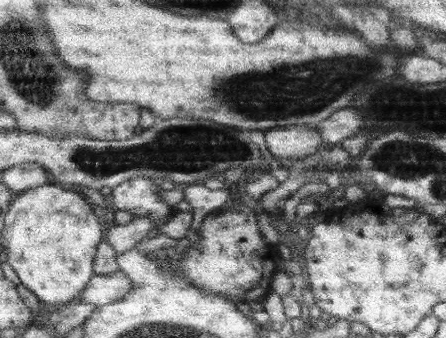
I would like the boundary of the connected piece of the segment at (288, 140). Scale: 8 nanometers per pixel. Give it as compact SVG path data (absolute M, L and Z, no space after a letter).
M290 125L263 132L267 148L275 159L304 160L324 144L314 126Z

